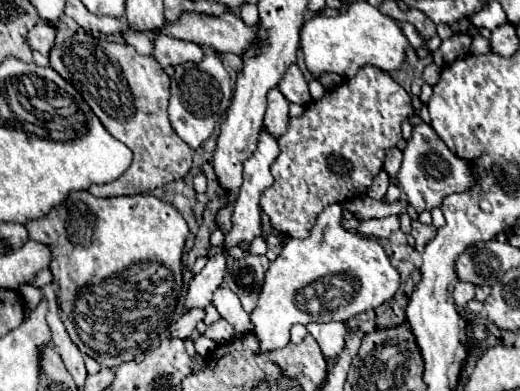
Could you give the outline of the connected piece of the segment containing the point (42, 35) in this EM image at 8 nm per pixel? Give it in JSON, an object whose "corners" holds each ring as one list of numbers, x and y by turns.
{"corners":[[38,22,32,30,28,30,26,38,28,38,28,46,30,50,38,50,40,54,48,54,52,44,54,44,54,36,56,36,56,28]]}

